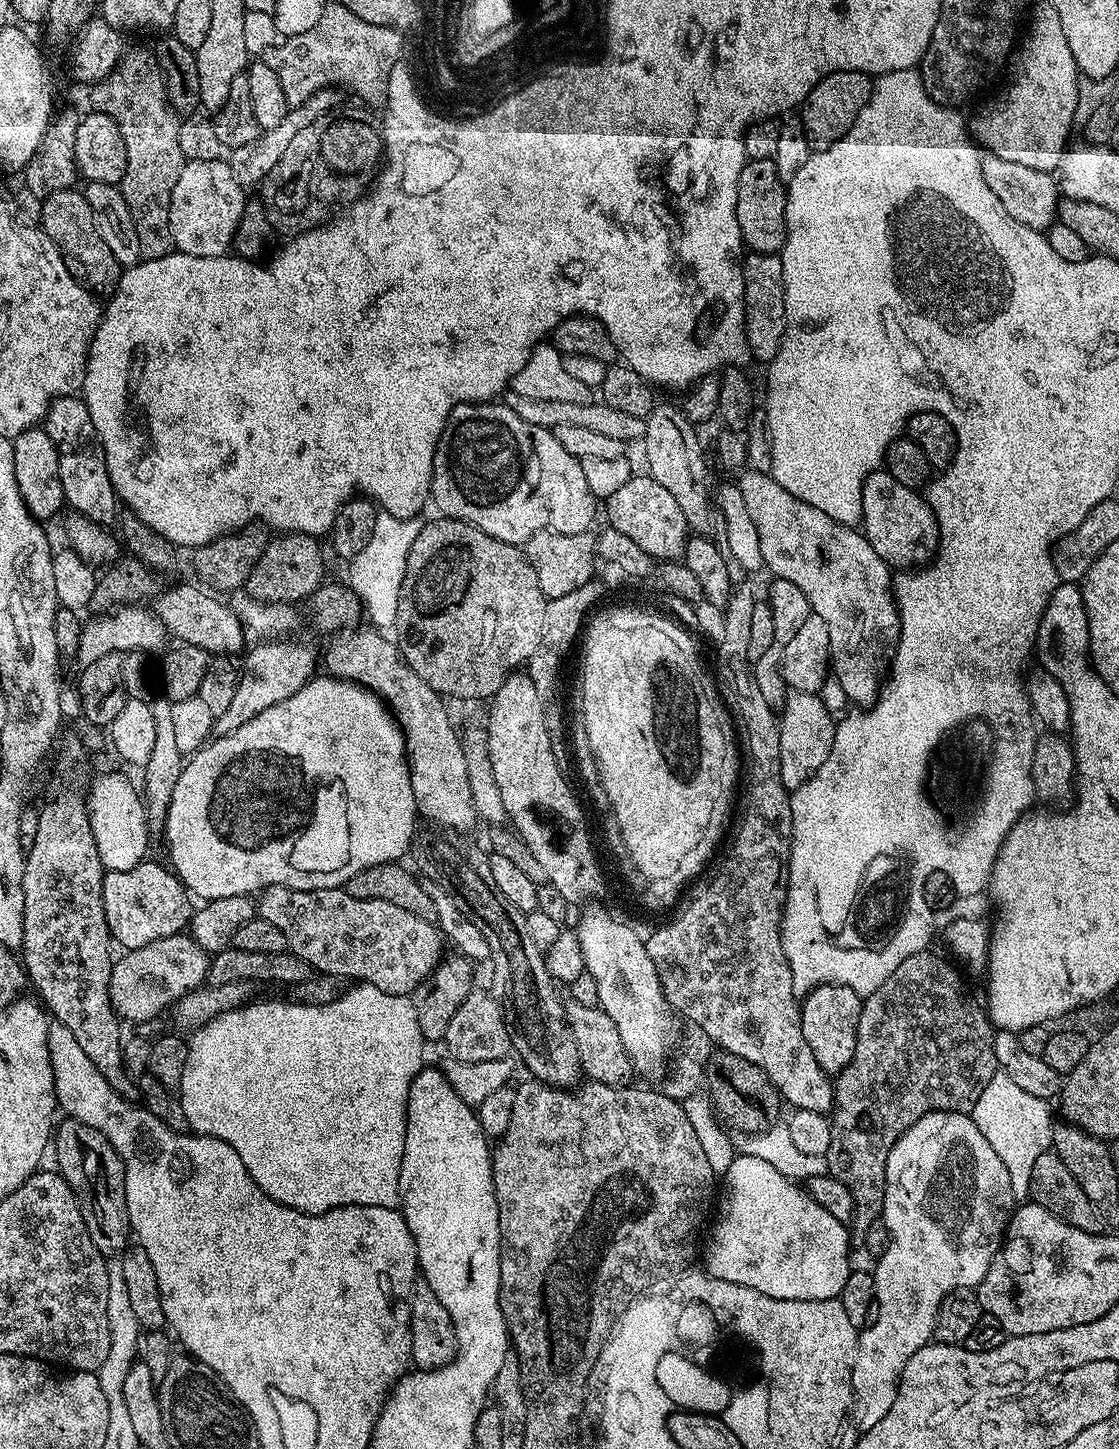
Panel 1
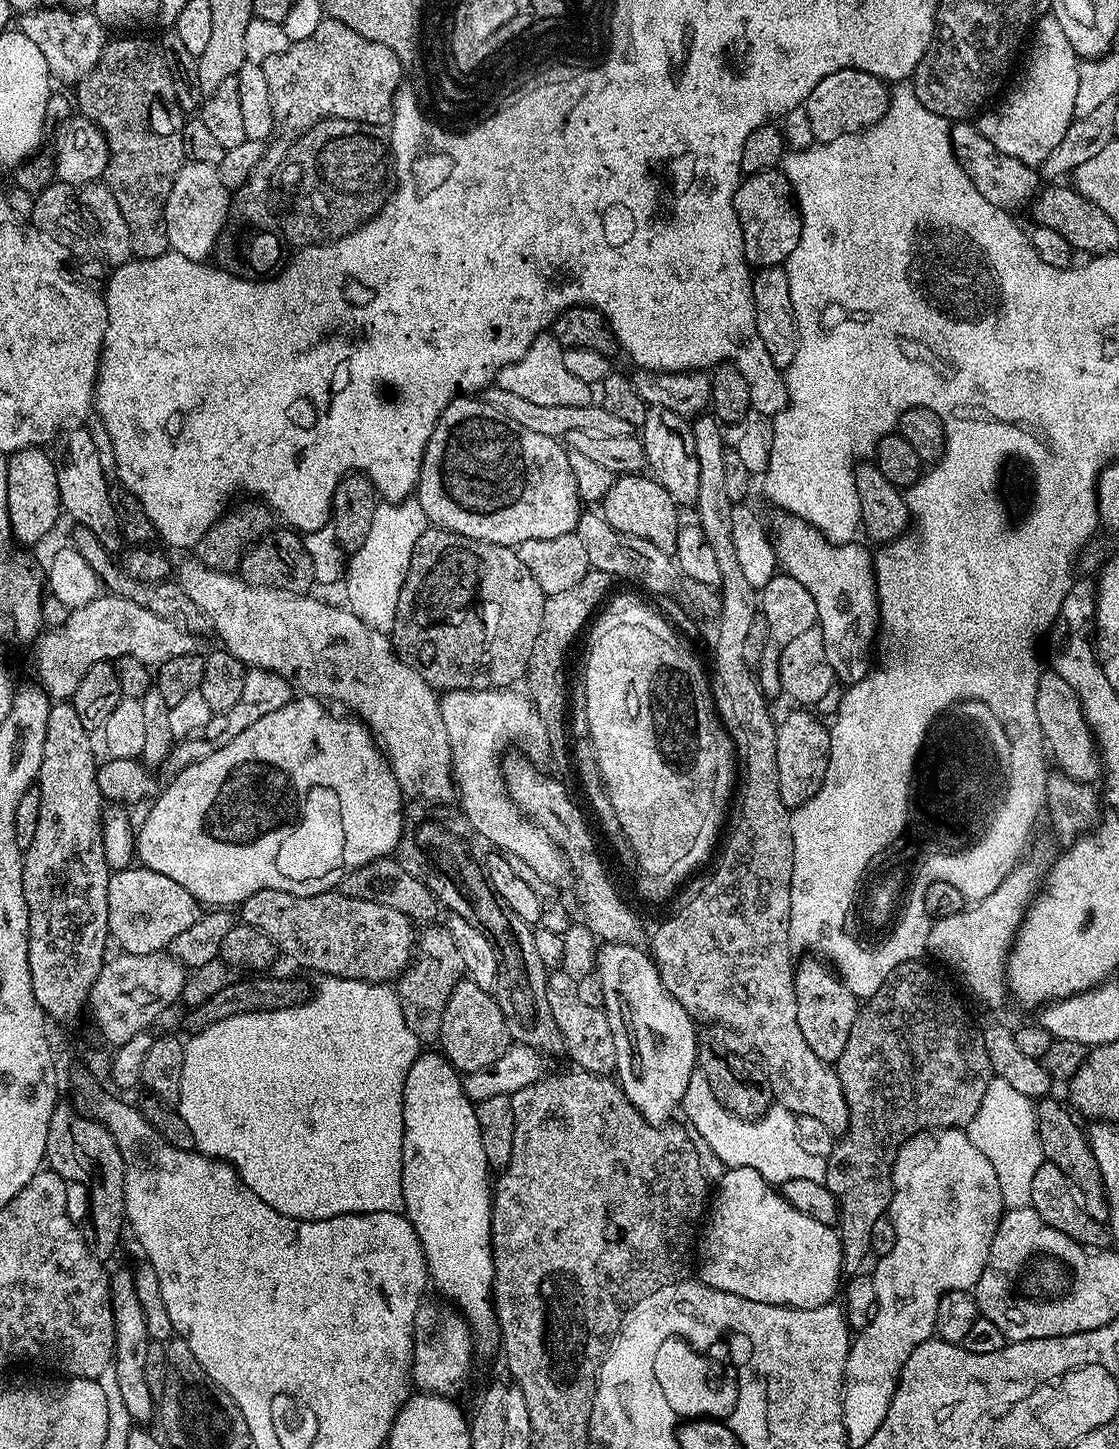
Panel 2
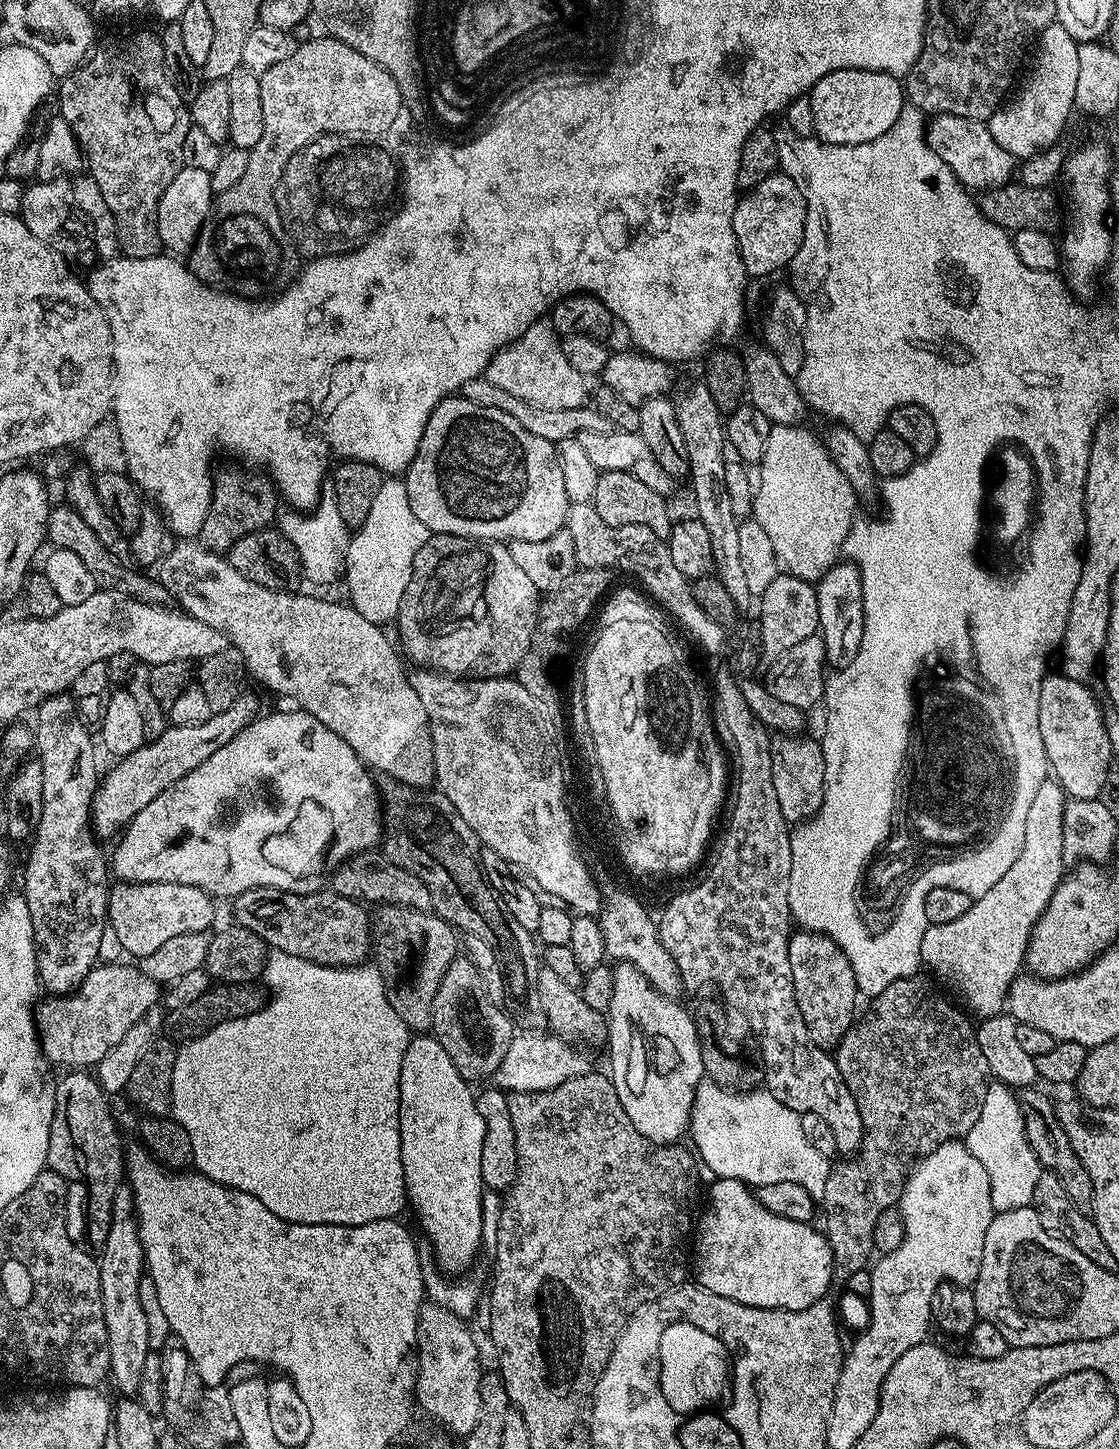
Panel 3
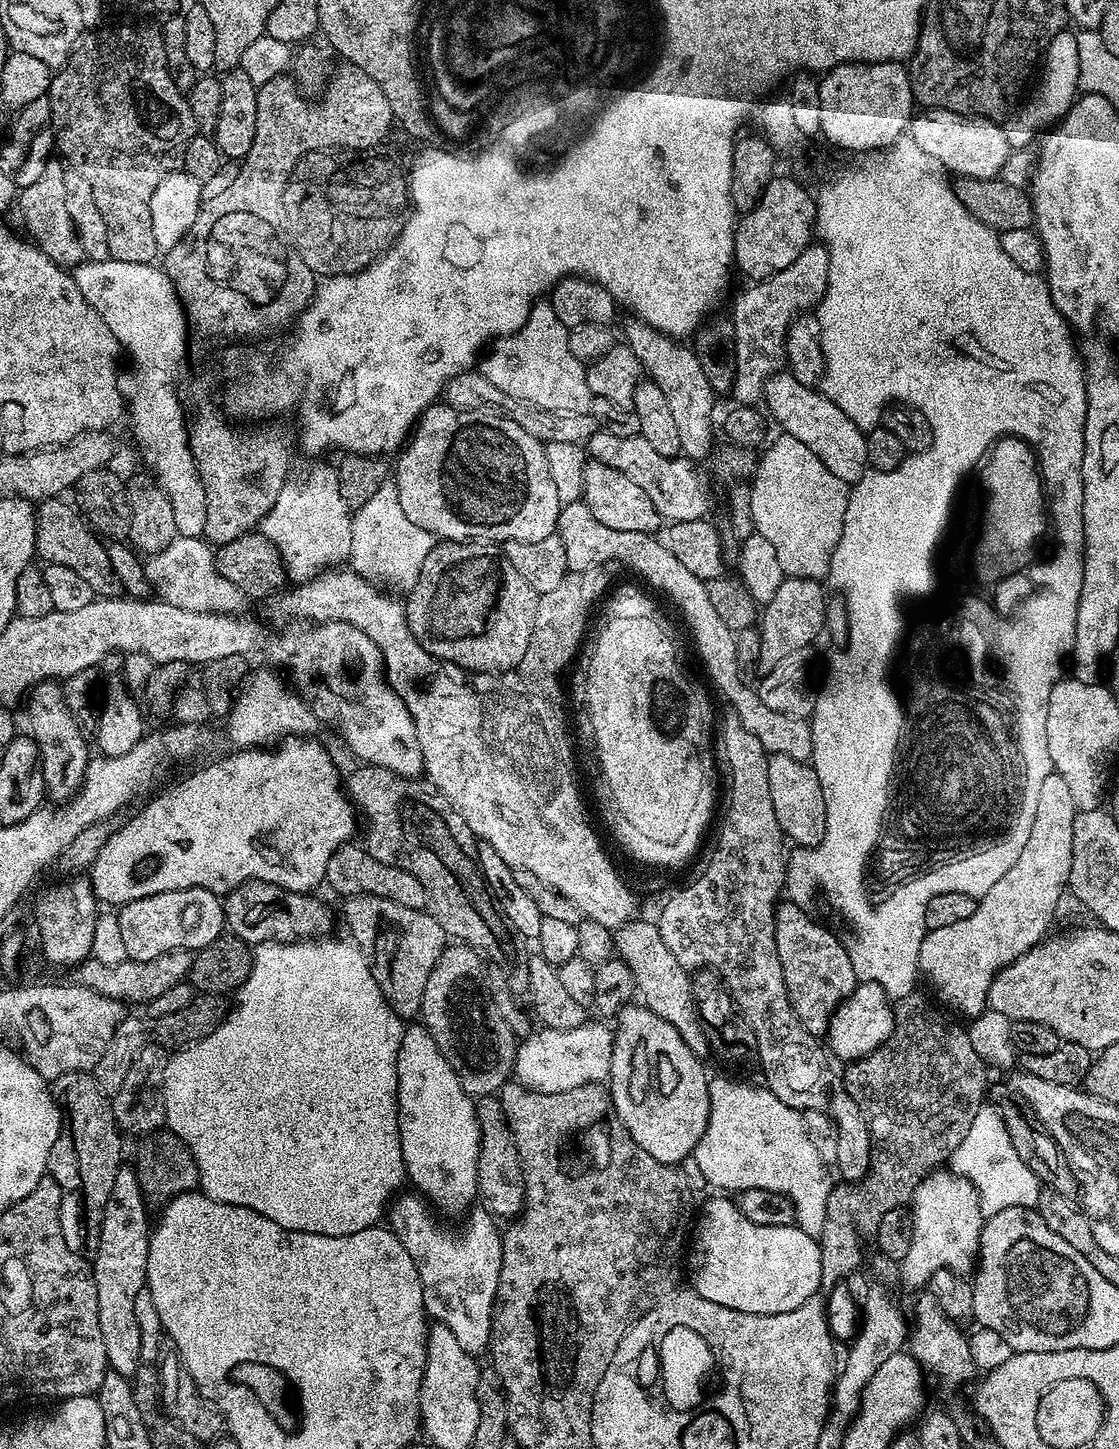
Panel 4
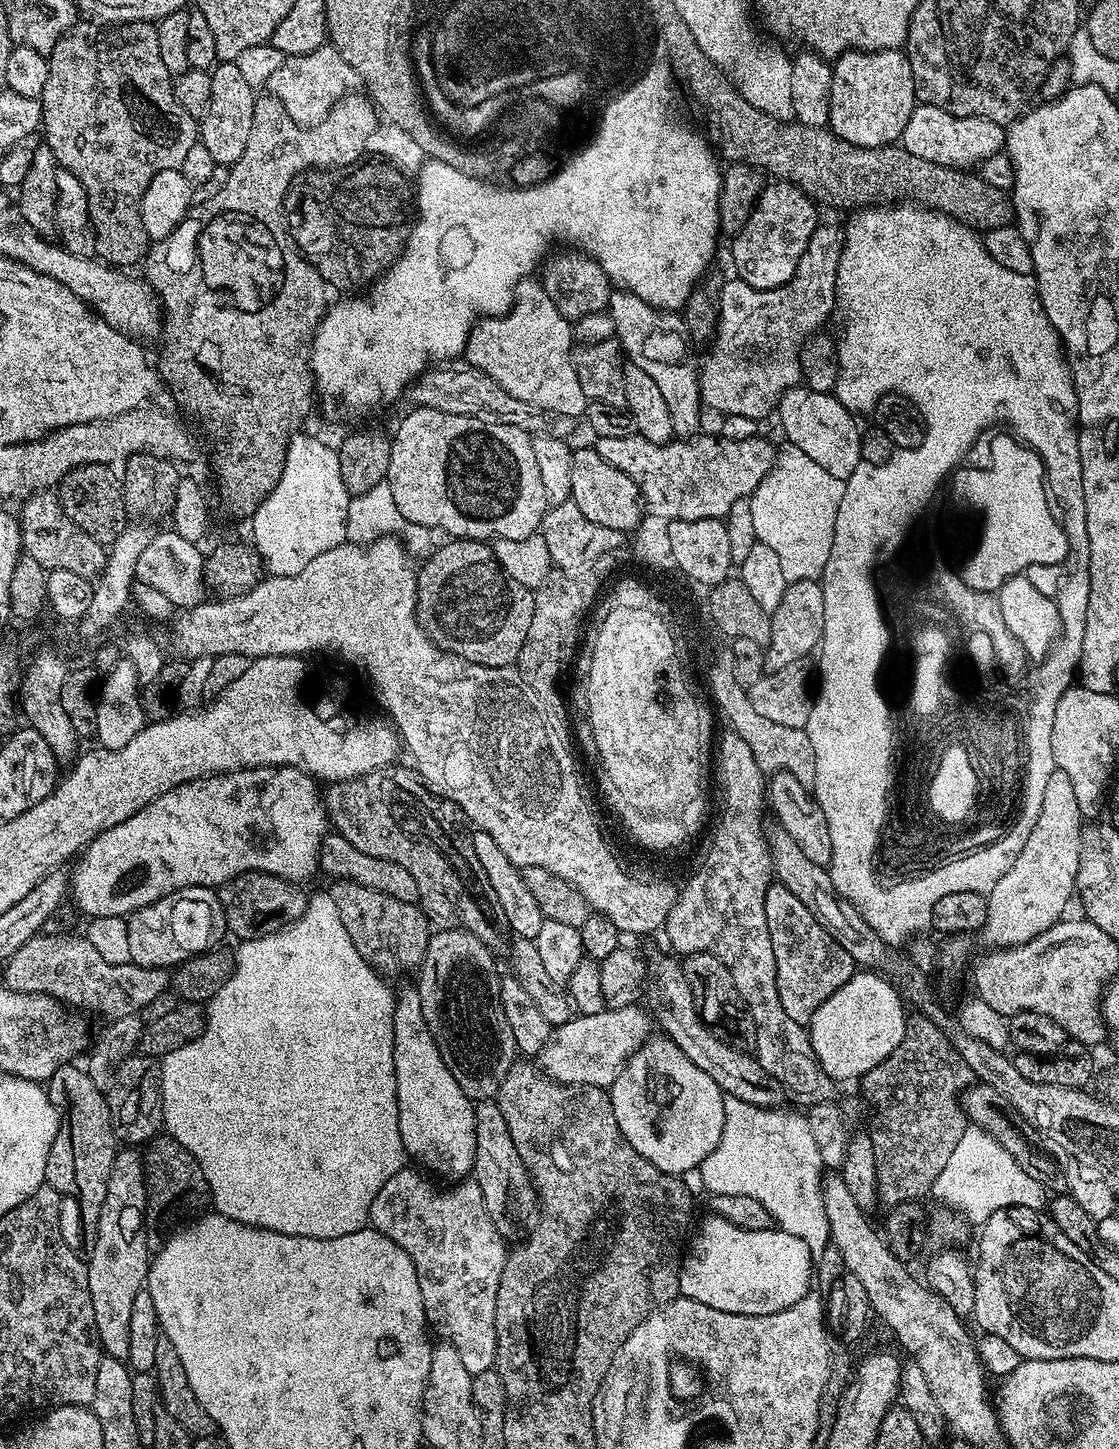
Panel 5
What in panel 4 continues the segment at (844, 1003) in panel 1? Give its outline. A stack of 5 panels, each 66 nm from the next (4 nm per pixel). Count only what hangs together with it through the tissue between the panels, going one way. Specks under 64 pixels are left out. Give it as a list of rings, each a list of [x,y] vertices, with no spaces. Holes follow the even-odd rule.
[[[781,902],[776,906],[776,941],[778,958],[782,962],[784,985],[790,1006],[806,1026],[811,1036],[820,1038],[828,1031],[828,1023],[836,1009],[857,986],[854,966],[850,962],[845,941],[839,940],[828,928],[823,928],[812,916],[804,913],[801,905]]]

